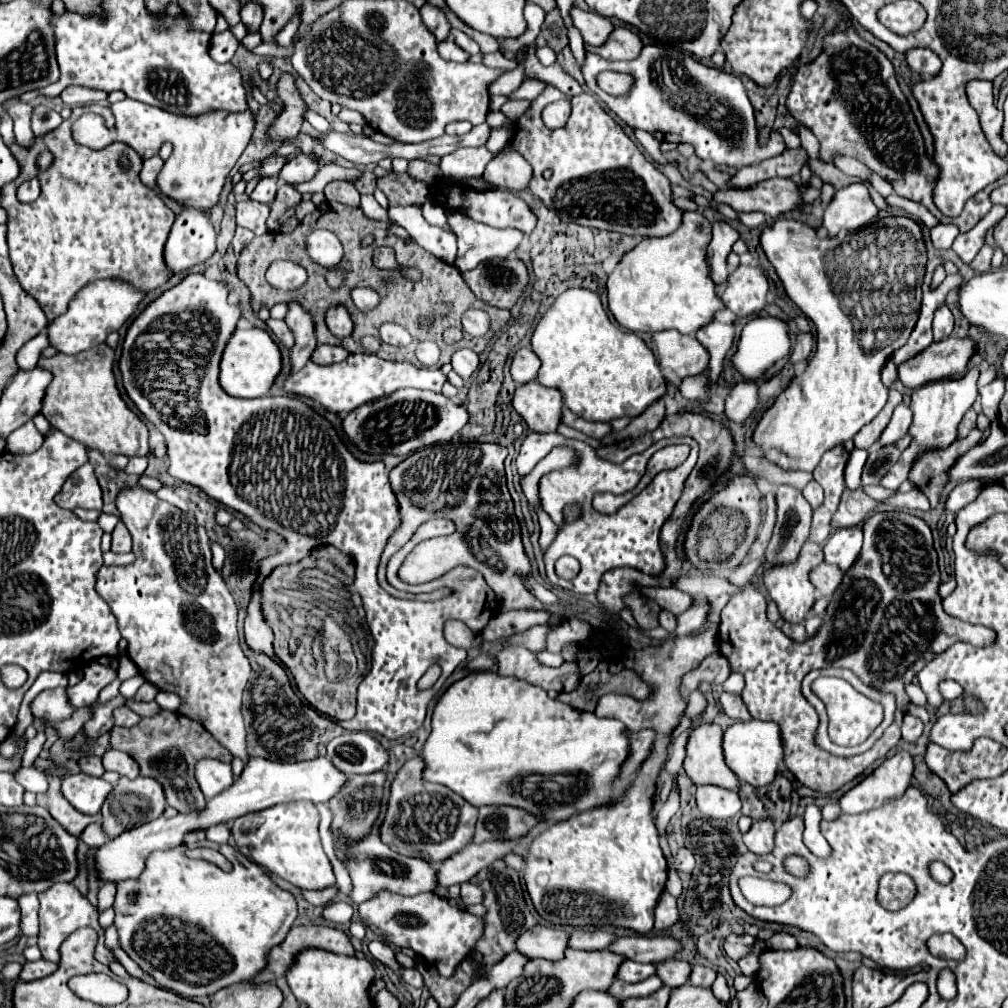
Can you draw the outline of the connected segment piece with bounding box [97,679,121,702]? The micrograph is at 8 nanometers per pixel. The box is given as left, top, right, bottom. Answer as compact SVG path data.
M116 679L105 688L103 688L98 696L97 702L107 702L113 699L115 696L119 694L119 687L121 682Z

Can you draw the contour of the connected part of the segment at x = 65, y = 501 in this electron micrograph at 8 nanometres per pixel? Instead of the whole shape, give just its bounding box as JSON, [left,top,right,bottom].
[56,464,102,510]

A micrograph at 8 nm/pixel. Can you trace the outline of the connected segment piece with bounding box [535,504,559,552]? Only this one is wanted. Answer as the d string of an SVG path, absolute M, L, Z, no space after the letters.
M542 505L535 509L538 516L538 522L540 526L540 539L539 543L543 552L548 547L548 543L552 543L555 539L559 527L551 520L551 518L544 512Z

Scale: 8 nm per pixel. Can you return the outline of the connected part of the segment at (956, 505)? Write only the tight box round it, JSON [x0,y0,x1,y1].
[946,480,994,512]

